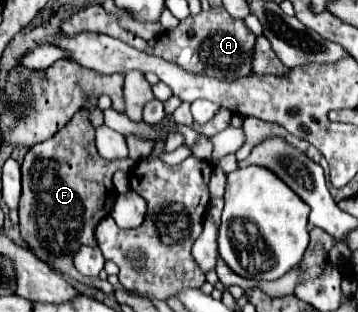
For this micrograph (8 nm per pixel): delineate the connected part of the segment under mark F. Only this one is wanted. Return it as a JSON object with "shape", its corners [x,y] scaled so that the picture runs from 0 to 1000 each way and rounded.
{"shape":[[[243,353],[215,359],[148,442],[81,474],[59,532],[64,622],[53,654],[59,763],[81,782],[81,801],[154,872],[310,949],[321,936],[316,917],[277,891],[226,885],[204,853],[204,821],[226,788],[271,788],[265,731],[304,692],[327,628],[310,564],[321,545],[366,538],[372,526],[366,506],[349,506],[344,519],[293,519],[271,494],[265,410],[249,391]]]}

